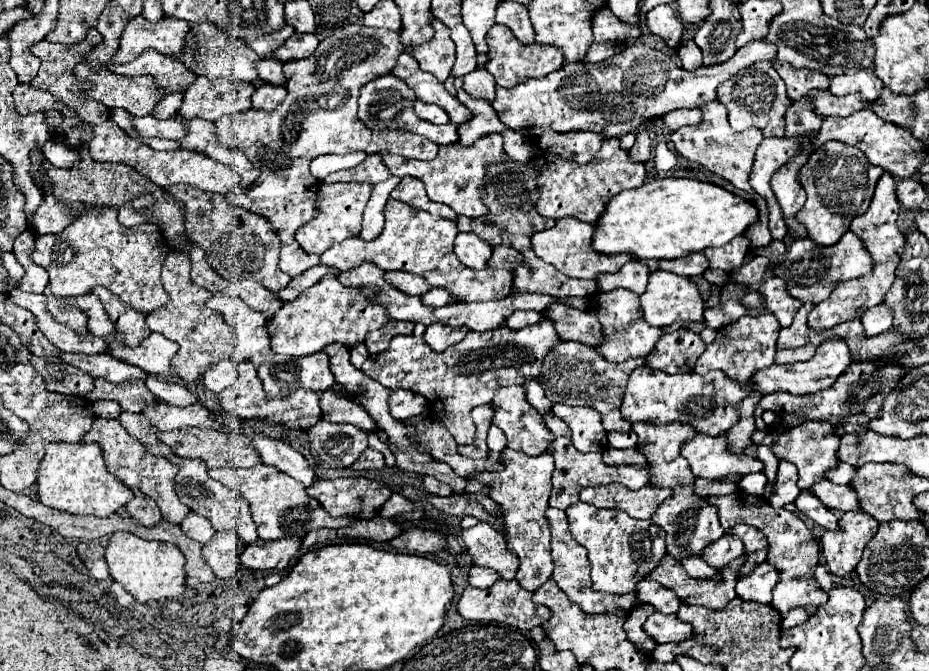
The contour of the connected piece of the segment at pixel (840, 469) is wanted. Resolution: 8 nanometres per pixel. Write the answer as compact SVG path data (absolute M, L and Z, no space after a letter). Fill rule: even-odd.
M838 463L836 469L828 471L828 479L830 479L832 483L842 483L842 485L846 485L846 483L850 483L850 481L854 479L856 471L858 471L858 469L852 467L852 465L848 465L848 463Z

